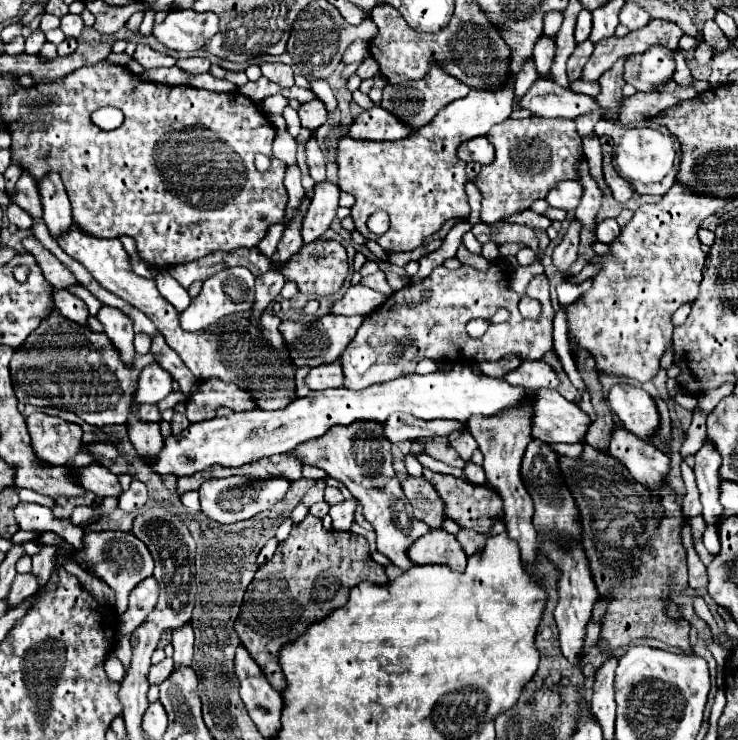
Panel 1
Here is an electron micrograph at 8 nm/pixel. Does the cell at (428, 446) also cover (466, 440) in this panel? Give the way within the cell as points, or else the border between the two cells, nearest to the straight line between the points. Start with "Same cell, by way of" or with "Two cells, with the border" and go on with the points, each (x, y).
Two cells, with the border (445, 442), (447, 444), (450, 444), (456, 450), (456, 453), (460, 455), (460, 457), (465, 462)

